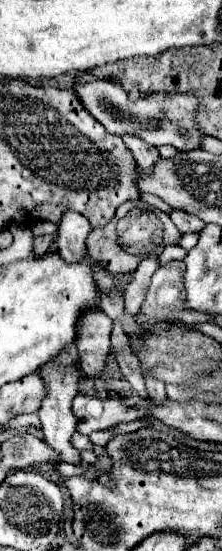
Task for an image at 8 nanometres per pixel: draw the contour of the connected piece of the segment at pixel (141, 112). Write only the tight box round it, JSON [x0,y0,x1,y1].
[75,81,201,149]

